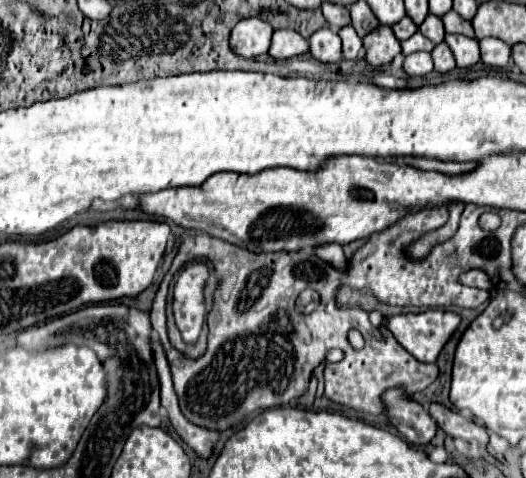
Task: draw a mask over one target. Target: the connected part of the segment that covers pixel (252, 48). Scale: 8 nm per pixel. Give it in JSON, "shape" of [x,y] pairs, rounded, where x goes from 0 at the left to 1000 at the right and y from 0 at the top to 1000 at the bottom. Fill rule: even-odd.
{"shape":[[[492,38],[458,42],[439,67],[439,100],[462,121],[485,121],[508,113],[519,59]]]}

